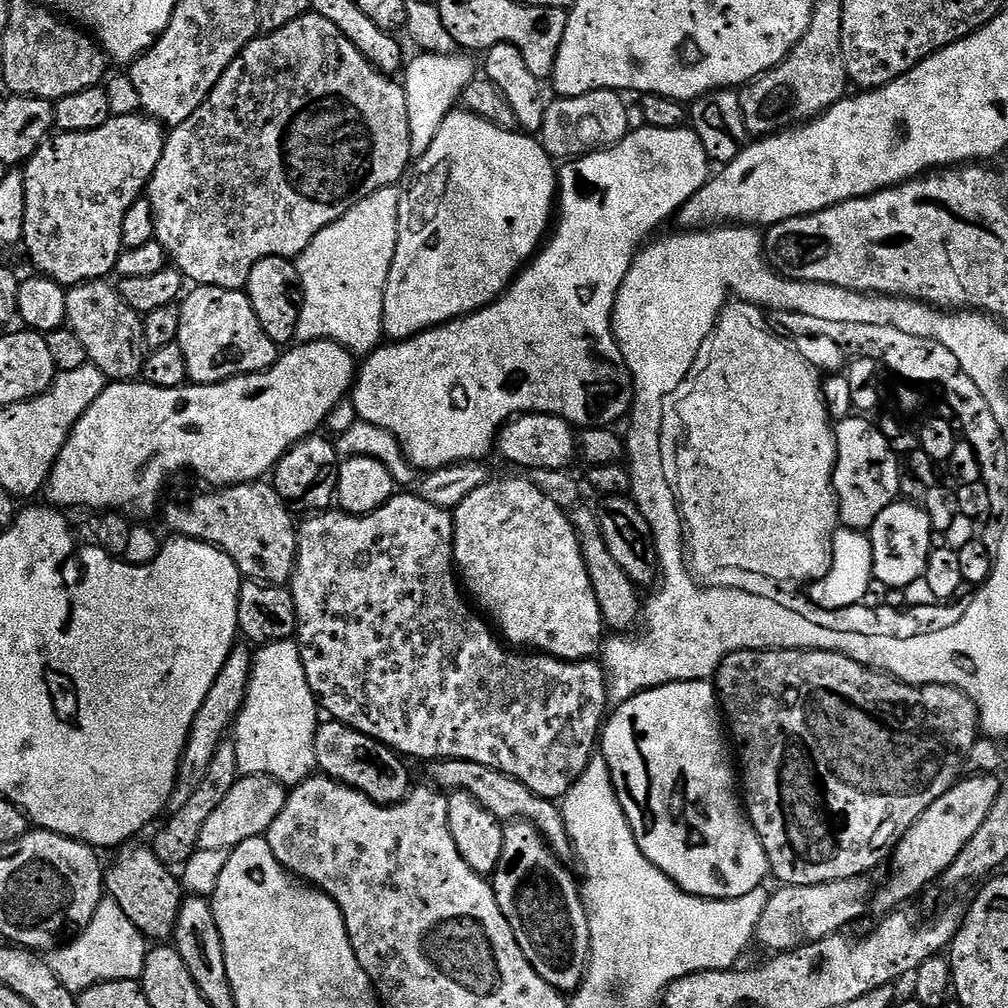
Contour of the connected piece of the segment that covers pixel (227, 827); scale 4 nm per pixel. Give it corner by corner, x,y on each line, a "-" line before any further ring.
243,776
237,779
234,790
222,798
222,806
206,818
200,835
199,851
215,854
225,850
237,848
246,838
264,836
271,828
274,818
282,814
286,801
286,788
274,777

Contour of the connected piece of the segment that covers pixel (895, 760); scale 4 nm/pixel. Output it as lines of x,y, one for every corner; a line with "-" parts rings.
769,648
766,652
759,652
758,650
735,652
727,656
723,664
720,665
718,673
719,680
718,696
722,701
722,712
726,717
727,723
728,720
732,723
732,732
736,735
737,742
740,743
740,756
738,752
738,760
739,763
740,760
744,763
744,796
742,792
742,800
746,805
748,819
752,821
752,831
755,839
764,847
764,855
767,865
770,867
771,875
773,872
780,879
779,883
784,886
789,884
793,884
794,886
814,886
815,884
829,884
835,880
855,880
868,874
864,872
870,871
871,868
878,867
884,859
885,863
893,855
894,849
899,844
900,839
908,833
910,826
914,826
914,822
918,822
918,818
922,818
922,814
926,814
926,810
930,806
934,806
934,802
938,802
938,798
942,798
942,794
946,794
946,790
953,788
957,780
961,779
971,748
974,746
976,740
979,740
982,736
980,711
976,709
975,702
962,690
951,688
950,686
942,686
941,684
922,684
919,686
915,684
903,684
895,676
864,667
863,664
858,663
857,660
851,660
843,652
821,652
819,650
805,650
803,648

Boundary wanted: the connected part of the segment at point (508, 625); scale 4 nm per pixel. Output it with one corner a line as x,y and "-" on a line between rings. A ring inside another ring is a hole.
516,476
510,477
509,480
494,480
492,478
487,483
478,486
468,497
462,499
461,504
454,509
454,542
452,543
454,563
462,577
462,584
467,595
487,613
491,623
498,629
499,635
509,645
519,646
524,650
535,650
540,654
557,656
560,660
593,659
601,651
602,641
605,639
606,625
604,616
600,613
600,603
594,592
588,567
584,561
584,551
580,548
580,539
576,536
576,532
568,532
568,540
552,540
552,528
548,528
548,524
552,524
552,520
548,520
548,516
556,516
556,510
559,506
541,495
537,486
528,488
530,483
531,481
528,478
519,479

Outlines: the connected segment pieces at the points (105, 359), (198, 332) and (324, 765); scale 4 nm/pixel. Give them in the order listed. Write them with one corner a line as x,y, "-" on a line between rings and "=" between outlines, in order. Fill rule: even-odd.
89,280
87,284
69,287
66,292
67,327
72,327
78,343
84,347
87,359
112,382
132,382
144,371
146,345
141,313
135,312
123,300
119,291
104,280
=
196,286
193,287
193,289
192,293
189,291
187,295
183,297
182,303
179,305
180,329
178,330
178,343
182,354
186,354
186,370
188,371
188,378
191,383
220,384
223,380
232,380
236,376
248,376
252,372
264,372
271,364
276,363
278,359
278,345
269,338
266,334
266,330
262,330
262,322
258,322
258,314
254,314
254,306
250,302
247,291
234,288
209,288
207,286
=
331,718
319,725
314,742
316,767
323,775
355,788
376,804
401,804
410,791
408,768
400,753
393,752
381,740
370,738
348,724
-
404,763
404,764
403,764

